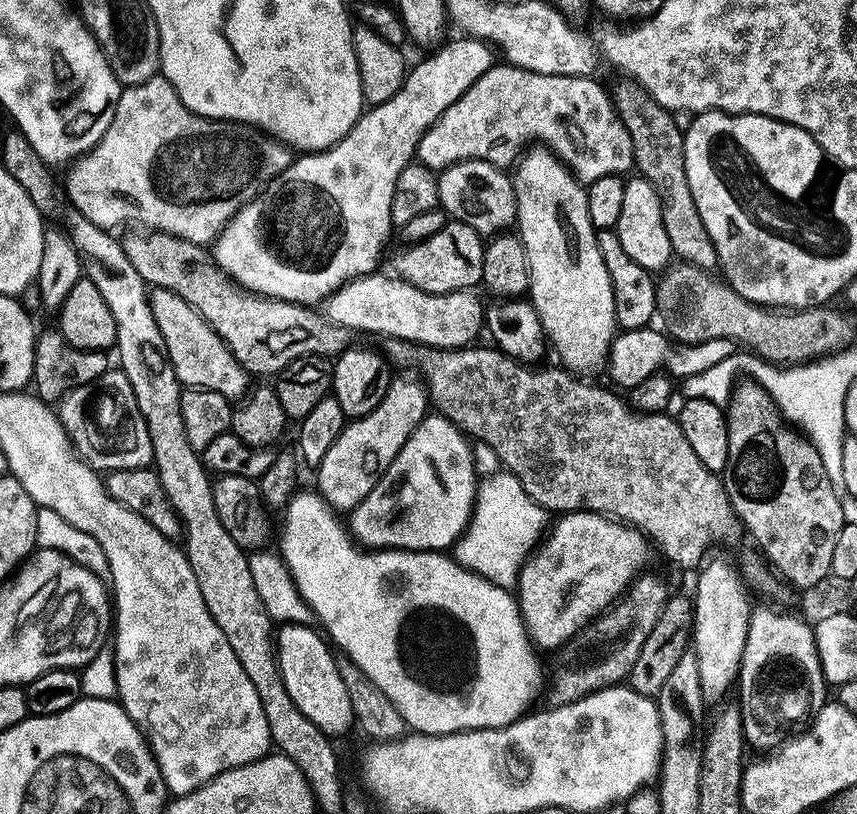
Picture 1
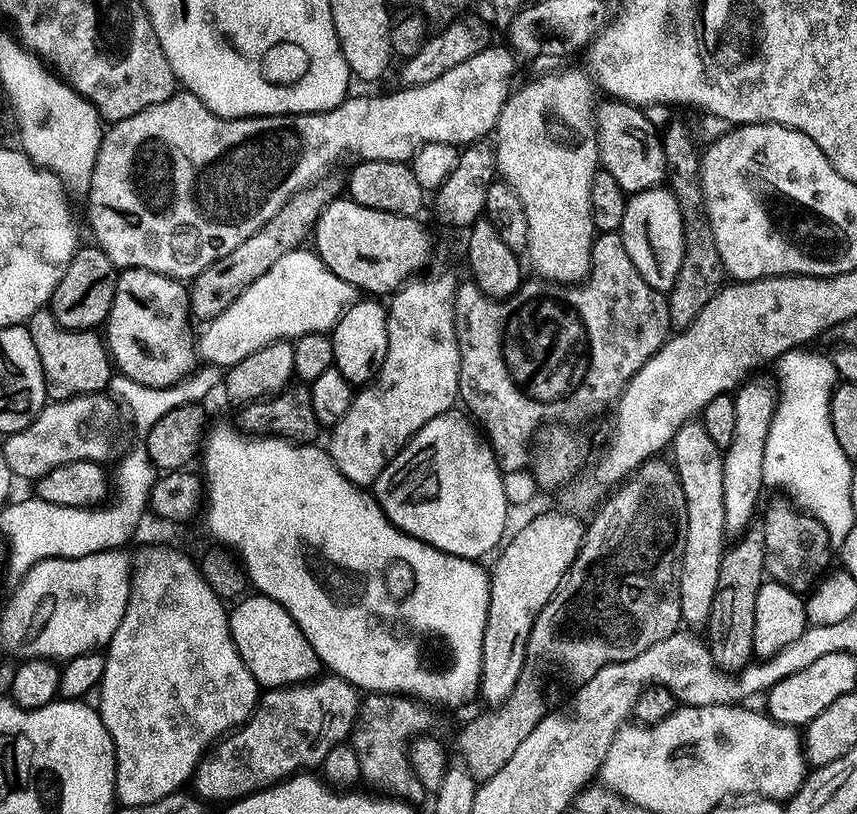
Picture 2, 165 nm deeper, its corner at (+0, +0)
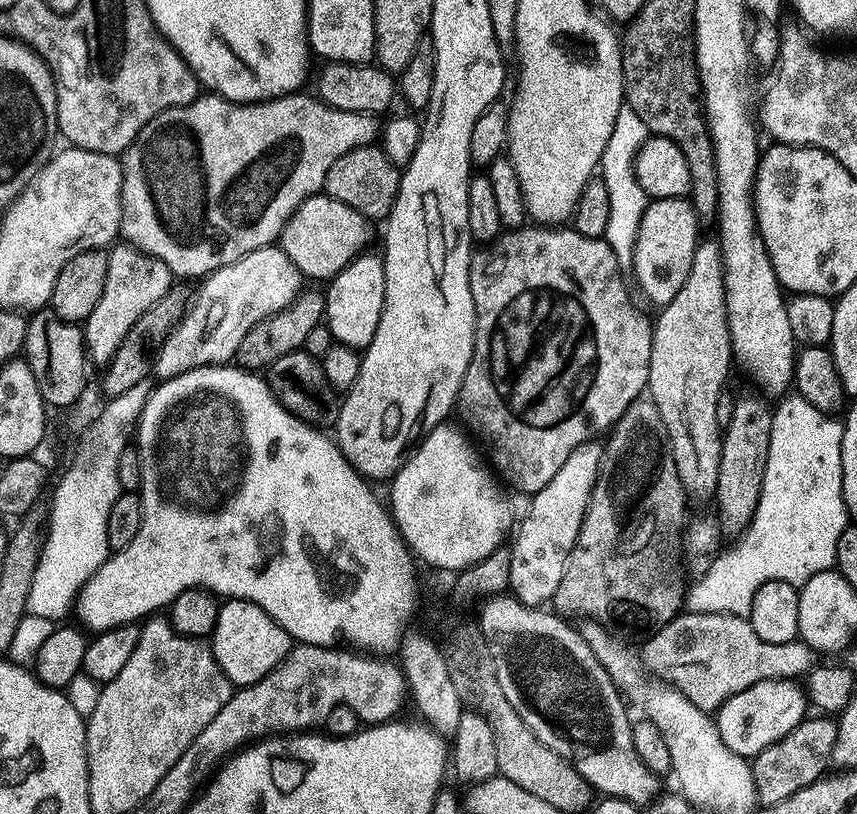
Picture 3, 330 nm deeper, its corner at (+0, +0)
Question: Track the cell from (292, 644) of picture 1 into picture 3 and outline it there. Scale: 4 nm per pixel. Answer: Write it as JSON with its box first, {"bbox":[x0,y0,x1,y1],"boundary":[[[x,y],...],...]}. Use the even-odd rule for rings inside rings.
{"bbox":[210,598,294,688],"boundary":[[[228,598],[219,609],[217,624],[210,635],[210,647],[218,666],[236,688],[250,686],[270,674],[270,670],[277,668],[294,647],[290,633],[254,602]]]}

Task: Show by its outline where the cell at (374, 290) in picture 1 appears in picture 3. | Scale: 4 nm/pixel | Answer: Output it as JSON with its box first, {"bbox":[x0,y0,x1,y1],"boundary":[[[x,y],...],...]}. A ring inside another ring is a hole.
{"bbox":[153,243,302,379],"boundary":[[[271,243],[264,248],[254,250],[250,254],[243,256],[243,258],[238,262],[222,266],[216,272],[209,272],[206,279],[201,281],[202,286],[200,288],[197,287],[197,290],[193,295],[193,301],[189,305],[186,314],[183,316],[182,322],[180,322],[178,327],[171,332],[166,342],[157,352],[153,361],[153,373],[159,379],[168,379],[170,377],[176,377],[178,374],[185,373],[186,370],[197,369],[198,366],[228,364],[230,361],[233,361],[236,357],[236,351],[239,348],[239,343],[242,342],[242,338],[245,338],[247,332],[250,331],[256,323],[262,322],[263,319],[282,311],[284,308],[289,307],[295,302],[297,296],[302,292],[302,286],[300,286],[300,283],[302,283],[302,277],[300,271],[298,270],[298,266],[294,266],[294,262],[290,262],[290,258],[275,243]]]}

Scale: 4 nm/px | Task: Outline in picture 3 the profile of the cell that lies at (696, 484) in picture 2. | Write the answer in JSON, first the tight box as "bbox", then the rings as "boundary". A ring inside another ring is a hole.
{"bbox":[646,239,734,497],"boundary":[[[701,239],[697,243],[690,274],[686,282],[682,282],[682,290],[678,290],[672,301],[663,305],[659,312],[660,317],[654,320],[652,329],[652,353],[646,392],[658,414],[662,414],[662,422],[668,435],[668,447],[672,450],[678,478],[684,483],[685,493],[689,497],[711,497],[718,482],[722,439],[722,425],[718,422],[718,398],[726,388],[724,379],[728,376],[728,367],[733,367],[734,364],[726,314],[724,259],[720,253],[720,245],[715,239]]]}

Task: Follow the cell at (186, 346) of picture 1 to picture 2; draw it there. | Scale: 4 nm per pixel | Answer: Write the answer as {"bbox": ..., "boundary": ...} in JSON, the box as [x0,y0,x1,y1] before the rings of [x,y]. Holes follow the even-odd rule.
{"bbox":[104,268,198,389],"boundary":[[[141,268],[123,269],[116,277],[116,292],[111,303],[110,314],[104,323],[104,340],[108,345],[109,357],[117,371],[132,381],[147,388],[162,389],[178,384],[198,367],[198,348],[188,340],[172,340],[172,331],[190,316],[188,306],[189,289],[171,276],[159,276],[156,272]]]}

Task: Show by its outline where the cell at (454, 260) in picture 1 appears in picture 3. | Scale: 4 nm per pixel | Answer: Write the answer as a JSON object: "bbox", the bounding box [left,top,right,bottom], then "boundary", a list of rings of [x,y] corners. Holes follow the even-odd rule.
{"bbox":[278,194,372,282],"boundary":[[[317,194],[300,203],[296,213],[286,222],[278,247],[294,266],[298,266],[301,277],[327,282],[371,245],[368,244],[372,240],[371,227],[368,217],[358,214],[358,210],[338,202],[333,196]]]}

